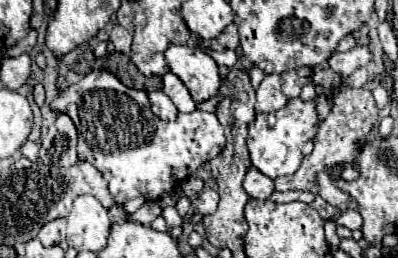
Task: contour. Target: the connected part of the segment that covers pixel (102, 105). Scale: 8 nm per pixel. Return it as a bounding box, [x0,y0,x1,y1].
[51,69,225,207]

